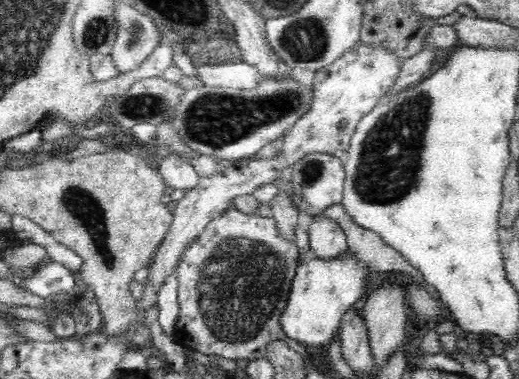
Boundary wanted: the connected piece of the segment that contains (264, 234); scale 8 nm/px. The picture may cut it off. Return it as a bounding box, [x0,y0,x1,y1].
[175,204,298,360]

